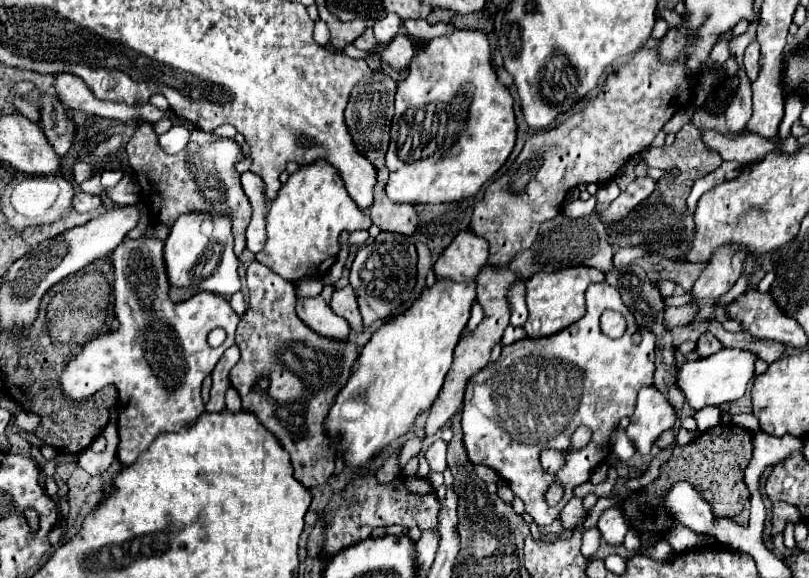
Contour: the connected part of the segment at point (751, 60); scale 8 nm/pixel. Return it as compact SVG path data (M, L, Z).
M752 42L744 52L744 68L750 80L756 80L758 76L758 60L760 60L760 44Z

